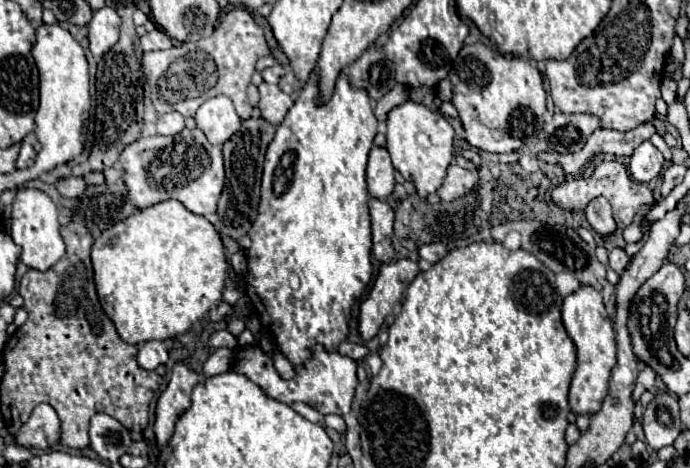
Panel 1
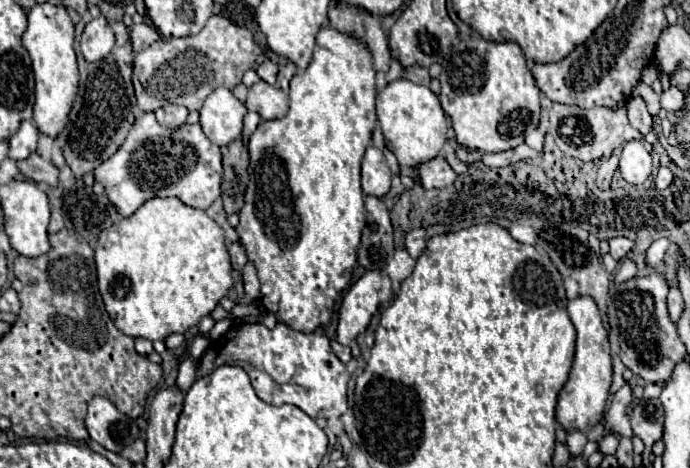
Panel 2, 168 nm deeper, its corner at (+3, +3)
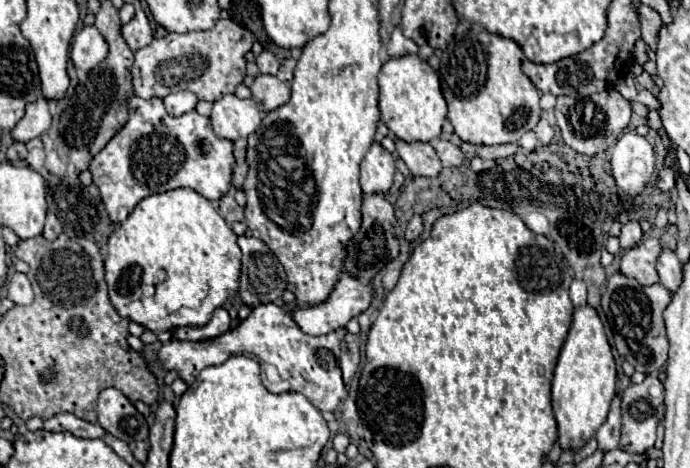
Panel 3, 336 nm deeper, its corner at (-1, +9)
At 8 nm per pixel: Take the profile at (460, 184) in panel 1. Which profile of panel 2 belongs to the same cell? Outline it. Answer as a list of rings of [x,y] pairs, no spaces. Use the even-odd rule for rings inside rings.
[[[442,156],[432,158],[432,162],[420,164],[418,172],[420,172],[420,178],[422,178],[422,186],[426,190],[430,190],[430,188],[436,188],[436,190],[446,188],[446,186],[454,184],[454,180],[458,176]]]

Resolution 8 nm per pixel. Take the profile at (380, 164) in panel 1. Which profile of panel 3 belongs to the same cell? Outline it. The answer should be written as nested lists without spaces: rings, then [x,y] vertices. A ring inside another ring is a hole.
[[[372,142],[368,154],[360,164],[360,184],[364,194],[386,194],[392,186],[392,176],[396,170],[394,158],[378,142]]]

